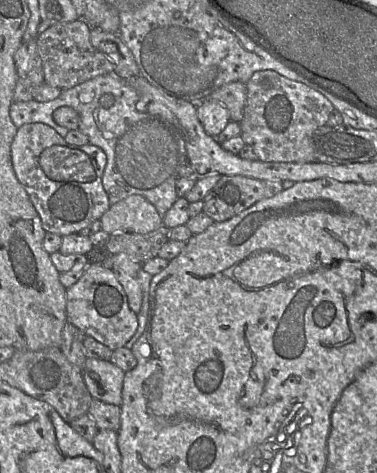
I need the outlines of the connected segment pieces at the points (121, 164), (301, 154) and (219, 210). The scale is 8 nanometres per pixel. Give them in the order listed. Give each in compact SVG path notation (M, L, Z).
M106 74L62 90L61 94L51 101L38 102L34 99L26 102L13 101L10 106L10 118L17 128L29 123L47 124L64 138L69 130L54 121L53 112L63 106L73 108L79 114L78 130L88 137L89 144L101 148L106 154L102 185L108 195L110 205L131 195L140 195L146 198L163 218L179 198L176 192L176 181L181 168L188 164L184 141L157 119L136 110L139 96L125 80L114 74Z
M259 71L246 83L246 104L240 122L241 137L263 162L316 162L313 136L334 111L319 91L274 71Z
M222 175L205 196L203 212L214 222L226 221L260 200L280 193L280 180L259 180L241 175Z

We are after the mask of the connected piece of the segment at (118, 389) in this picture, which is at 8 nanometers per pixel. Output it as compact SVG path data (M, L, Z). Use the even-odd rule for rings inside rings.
M87 358L82 369L83 374L87 373L89 379L92 377L97 377L99 380L99 385L101 387L100 391L97 390L97 398L92 396L92 399L97 399L108 404L118 405L120 407L122 403L122 388L125 372L111 363L110 361L100 360L96 358Z

